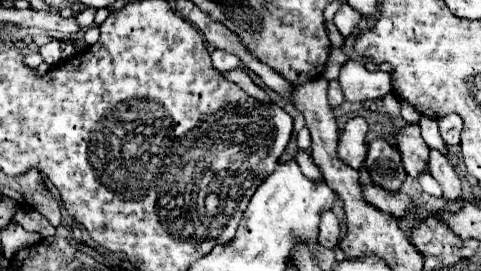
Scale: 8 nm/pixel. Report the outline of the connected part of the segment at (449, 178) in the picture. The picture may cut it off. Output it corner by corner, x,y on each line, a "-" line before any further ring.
430,150
428,158
428,172
432,178
442,186
444,198
448,200
458,200
460,198
460,176
454,172
452,164
440,150

